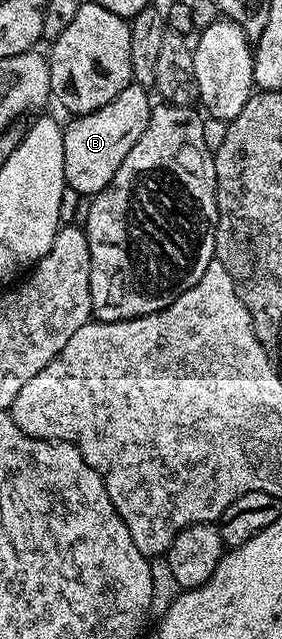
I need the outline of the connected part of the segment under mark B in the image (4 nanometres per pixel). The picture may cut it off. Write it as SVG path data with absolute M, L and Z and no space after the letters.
M127 84L106 106L85 116L76 116L64 128L64 182L69 189L81 192L85 198L91 198L102 191L118 174L118 166L126 159L126 154L134 150L134 142L142 138L142 130L150 122L154 107L148 101L149 89L141 84Z

